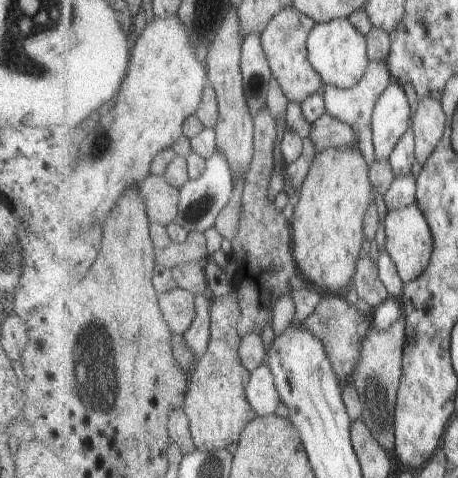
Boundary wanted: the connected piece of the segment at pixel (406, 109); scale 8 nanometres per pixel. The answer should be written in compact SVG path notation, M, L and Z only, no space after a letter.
M395 81L379 100L374 114L374 139L379 161L391 161L414 120L411 98L403 85Z

